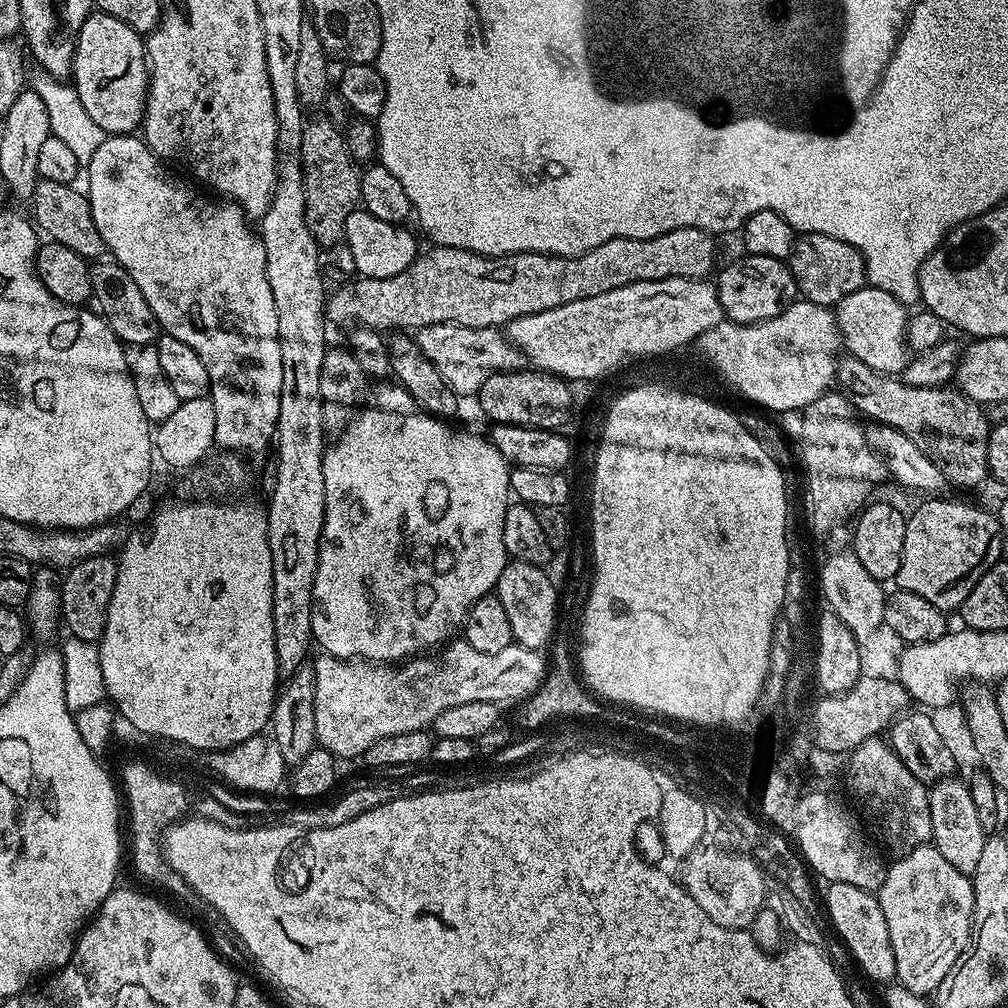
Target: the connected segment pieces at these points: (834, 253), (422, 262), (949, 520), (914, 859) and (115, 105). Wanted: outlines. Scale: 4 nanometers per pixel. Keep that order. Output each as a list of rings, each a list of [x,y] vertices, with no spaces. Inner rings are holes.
[[[805,232],[797,235],[796,245],[786,263],[792,272],[797,293],[823,308],[840,304],[846,294],[854,294],[854,290],[865,287],[868,279],[863,254],[838,238],[830,238],[830,234]]]
[[[679,228],[670,230],[666,234],[658,234],[658,238],[643,240],[642,238],[614,238],[610,242],[602,242],[602,246],[594,246],[592,252],[581,256],[547,256],[537,252],[512,252],[508,256],[483,256],[469,248],[441,248],[429,247],[429,252],[421,251],[414,263],[402,274],[394,274],[394,278],[356,278],[353,284],[344,284],[336,293],[329,295],[326,300],[326,320],[329,325],[337,324],[340,328],[351,329],[353,326],[372,328],[377,332],[387,333],[387,328],[392,330],[419,330],[435,324],[457,324],[458,326],[470,326],[471,328],[495,328],[506,326],[514,318],[522,318],[526,314],[542,314],[542,310],[554,310],[554,306],[562,306],[566,302],[578,302],[582,298],[590,298],[594,294],[606,294],[606,290],[618,290],[622,286],[630,286],[634,282],[658,282],[666,278],[690,278],[691,280],[703,280],[713,275],[716,264],[716,244],[713,233],[703,232],[697,228]]]
[[[928,498],[925,504],[920,504],[913,510],[912,516],[907,517],[908,525],[906,526],[906,546],[902,550],[902,566],[898,570],[894,581],[895,587],[901,592],[909,592],[910,594],[918,594],[918,598],[926,598],[926,602],[930,602],[934,607],[940,609],[941,612],[948,614],[959,609],[960,605],[966,602],[966,598],[970,594],[970,590],[974,590],[974,586],[978,586],[978,578],[982,578],[982,574],[986,574],[986,570],[990,570],[990,566],[1001,563],[1002,556],[1000,551],[1006,544],[1006,537],[1000,533],[1000,521],[995,515],[992,516],[984,508],[975,508],[972,504],[963,504],[960,500],[936,500],[940,498]]]
[[[935,846],[913,848],[905,851],[901,860],[887,865],[887,872],[879,891],[883,917],[890,930],[890,946],[894,946],[894,966],[896,980],[906,990],[917,996],[927,997],[935,993],[940,984],[952,975],[957,964],[969,951],[974,935],[972,911],[974,910],[974,890],[972,881],[965,873],[954,870]]]
[[[96,10],[82,22],[82,30],[76,39],[76,53],[72,63],[71,83],[78,98],[86,108],[86,114],[102,126],[105,134],[132,134],[141,127],[144,118],[144,101],[148,95],[148,54],[146,40],[126,22],[110,18],[110,14]]]

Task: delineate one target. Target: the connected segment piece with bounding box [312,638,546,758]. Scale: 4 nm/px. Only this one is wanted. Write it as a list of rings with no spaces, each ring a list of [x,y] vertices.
[[[456,638],[451,641],[443,649],[444,652],[440,656],[440,660],[436,654],[421,654],[415,658],[409,658],[400,663],[384,663],[384,662],[353,662],[352,660],[342,660],[339,656],[329,656],[327,654],[320,654],[317,660],[314,660],[312,669],[314,670],[314,678],[316,679],[316,693],[314,694],[314,722],[316,723],[316,743],[319,747],[332,753],[337,758],[343,756],[356,756],[356,758],[363,757],[365,750],[370,746],[374,746],[374,742],[378,742],[378,738],[390,738],[390,734],[406,734],[410,730],[424,730],[427,729],[438,718],[438,714],[442,714],[444,710],[450,710],[452,706],[463,706],[466,702],[494,702],[495,704],[503,705],[504,700],[516,700],[515,702],[523,702],[533,692],[539,690],[540,685],[546,677],[546,660],[544,660],[539,651],[531,648],[523,648],[521,644],[513,643],[506,646],[506,650],[498,650],[498,654],[486,654],[474,650],[474,646],[470,646],[467,640],[463,638]]]

